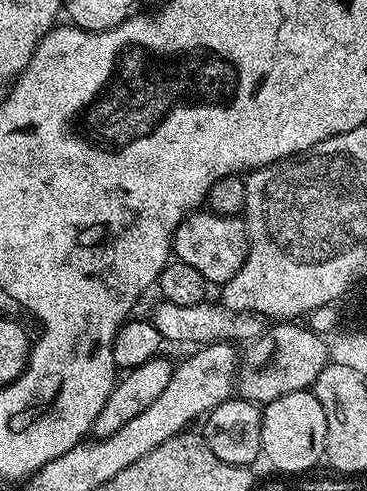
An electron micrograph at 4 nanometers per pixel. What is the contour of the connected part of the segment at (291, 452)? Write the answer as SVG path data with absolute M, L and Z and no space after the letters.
M301 389L292 391L292 395L280 395L262 409L262 457L282 473L306 473L323 460L327 431L324 407L320 407L320 399L313 391Z

